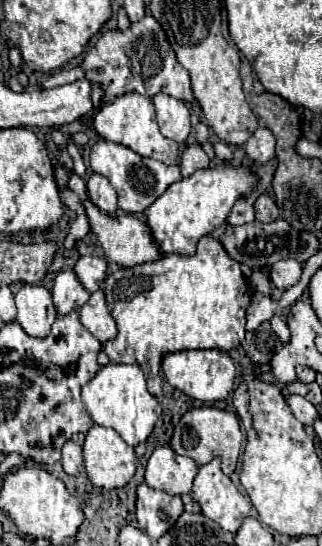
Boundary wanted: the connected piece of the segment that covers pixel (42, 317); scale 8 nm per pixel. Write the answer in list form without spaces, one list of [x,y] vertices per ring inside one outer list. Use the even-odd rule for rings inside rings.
[[[24,284],[16,292],[16,308],[18,324],[24,328],[26,334],[36,338],[48,336],[50,326],[58,316],[52,302],[52,294],[44,286],[34,284]]]

